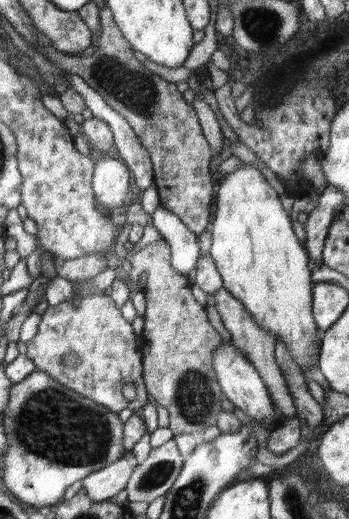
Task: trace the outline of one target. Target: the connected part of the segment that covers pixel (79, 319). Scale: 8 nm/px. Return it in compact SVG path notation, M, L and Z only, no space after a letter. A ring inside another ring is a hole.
M90 294L76 296L80 300L77 307L72 306L73 301L61 301L60 305L49 306L41 315L41 324L38 333L27 344L26 357L35 365L39 371L43 371L61 385L76 391L79 395L86 397L103 405L111 413L119 414L123 409L139 411L149 400L148 391L143 384L142 377L142 353L138 351L135 331L123 317L120 310L110 297L101 294ZM127 383L135 384L136 395L133 401L125 399L123 386Z

